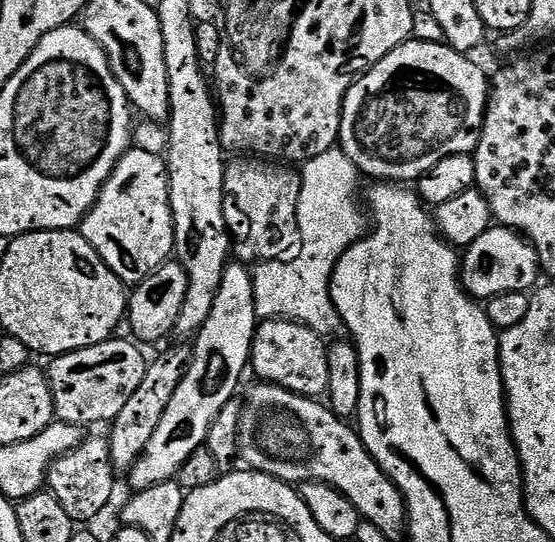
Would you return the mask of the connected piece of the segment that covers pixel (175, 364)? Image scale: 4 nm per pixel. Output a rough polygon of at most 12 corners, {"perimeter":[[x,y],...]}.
{"perimeter":[[190,353],[147,362],[138,391],[110,422],[112,467],[127,474],[146,451]]}

